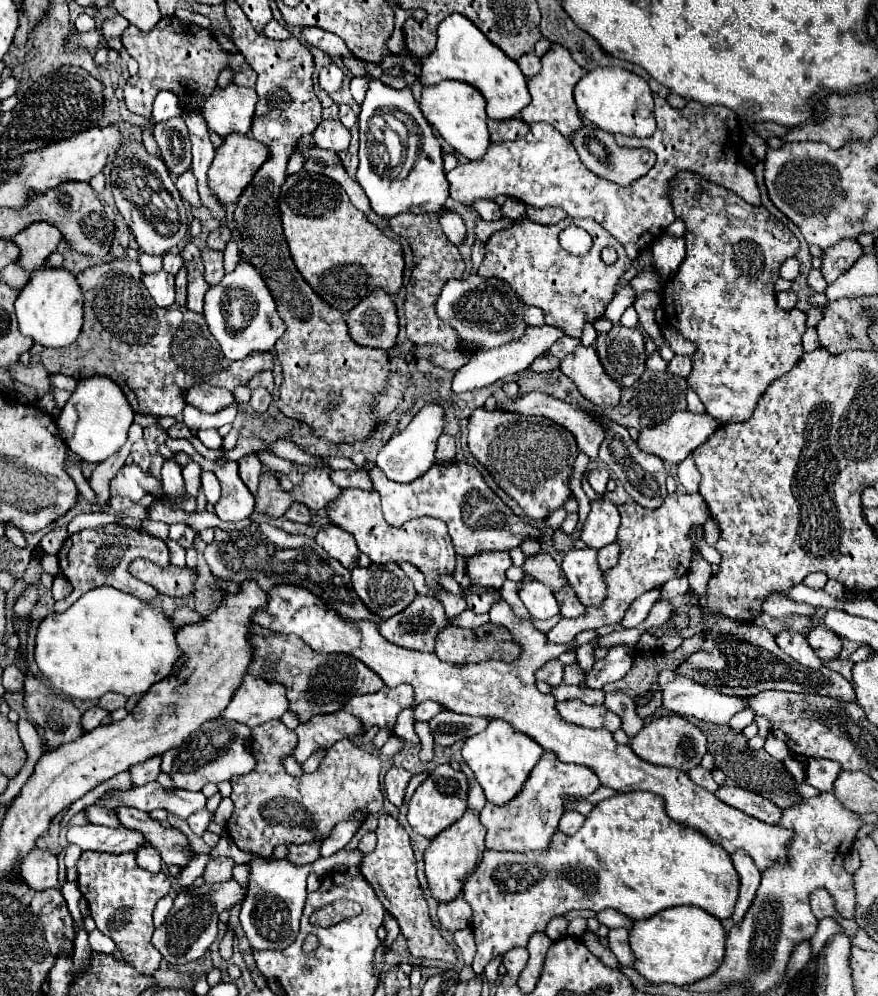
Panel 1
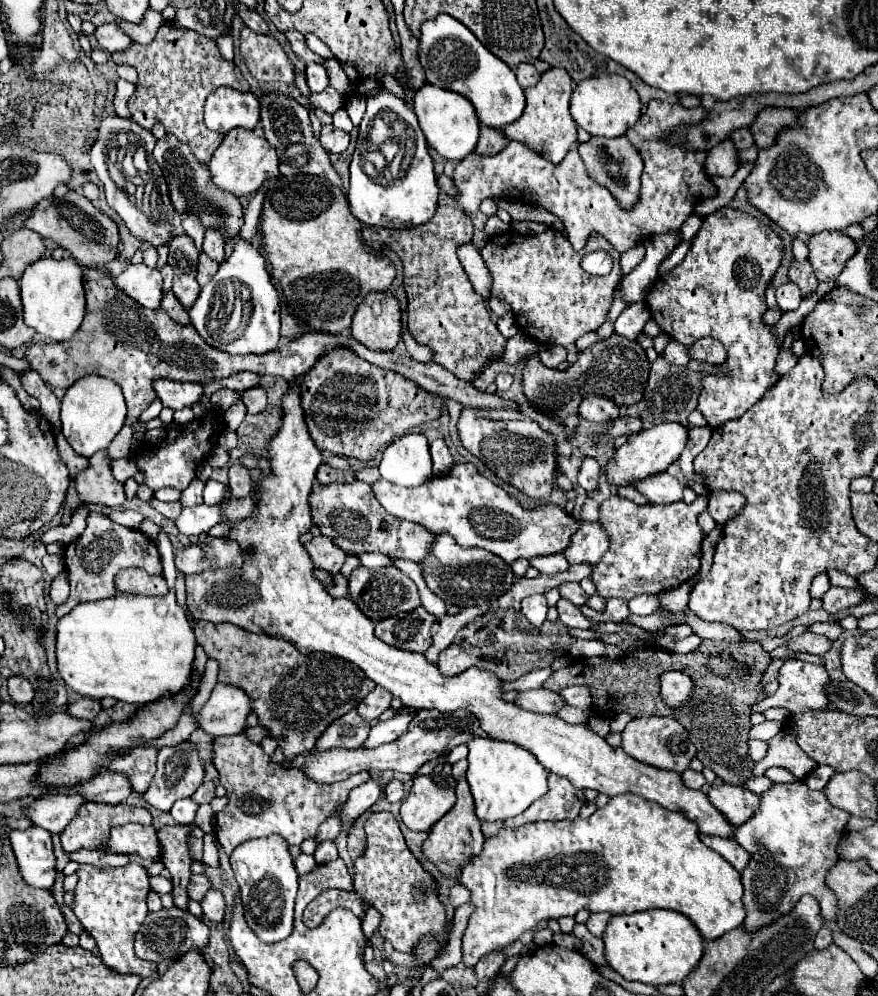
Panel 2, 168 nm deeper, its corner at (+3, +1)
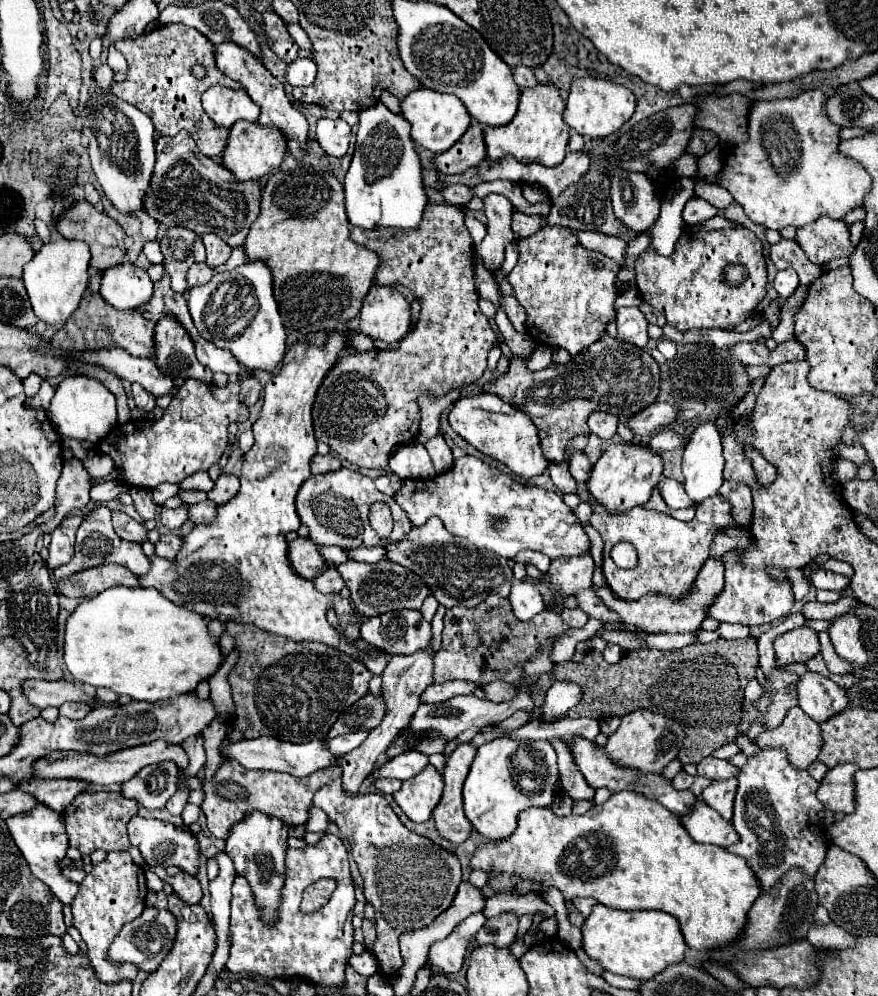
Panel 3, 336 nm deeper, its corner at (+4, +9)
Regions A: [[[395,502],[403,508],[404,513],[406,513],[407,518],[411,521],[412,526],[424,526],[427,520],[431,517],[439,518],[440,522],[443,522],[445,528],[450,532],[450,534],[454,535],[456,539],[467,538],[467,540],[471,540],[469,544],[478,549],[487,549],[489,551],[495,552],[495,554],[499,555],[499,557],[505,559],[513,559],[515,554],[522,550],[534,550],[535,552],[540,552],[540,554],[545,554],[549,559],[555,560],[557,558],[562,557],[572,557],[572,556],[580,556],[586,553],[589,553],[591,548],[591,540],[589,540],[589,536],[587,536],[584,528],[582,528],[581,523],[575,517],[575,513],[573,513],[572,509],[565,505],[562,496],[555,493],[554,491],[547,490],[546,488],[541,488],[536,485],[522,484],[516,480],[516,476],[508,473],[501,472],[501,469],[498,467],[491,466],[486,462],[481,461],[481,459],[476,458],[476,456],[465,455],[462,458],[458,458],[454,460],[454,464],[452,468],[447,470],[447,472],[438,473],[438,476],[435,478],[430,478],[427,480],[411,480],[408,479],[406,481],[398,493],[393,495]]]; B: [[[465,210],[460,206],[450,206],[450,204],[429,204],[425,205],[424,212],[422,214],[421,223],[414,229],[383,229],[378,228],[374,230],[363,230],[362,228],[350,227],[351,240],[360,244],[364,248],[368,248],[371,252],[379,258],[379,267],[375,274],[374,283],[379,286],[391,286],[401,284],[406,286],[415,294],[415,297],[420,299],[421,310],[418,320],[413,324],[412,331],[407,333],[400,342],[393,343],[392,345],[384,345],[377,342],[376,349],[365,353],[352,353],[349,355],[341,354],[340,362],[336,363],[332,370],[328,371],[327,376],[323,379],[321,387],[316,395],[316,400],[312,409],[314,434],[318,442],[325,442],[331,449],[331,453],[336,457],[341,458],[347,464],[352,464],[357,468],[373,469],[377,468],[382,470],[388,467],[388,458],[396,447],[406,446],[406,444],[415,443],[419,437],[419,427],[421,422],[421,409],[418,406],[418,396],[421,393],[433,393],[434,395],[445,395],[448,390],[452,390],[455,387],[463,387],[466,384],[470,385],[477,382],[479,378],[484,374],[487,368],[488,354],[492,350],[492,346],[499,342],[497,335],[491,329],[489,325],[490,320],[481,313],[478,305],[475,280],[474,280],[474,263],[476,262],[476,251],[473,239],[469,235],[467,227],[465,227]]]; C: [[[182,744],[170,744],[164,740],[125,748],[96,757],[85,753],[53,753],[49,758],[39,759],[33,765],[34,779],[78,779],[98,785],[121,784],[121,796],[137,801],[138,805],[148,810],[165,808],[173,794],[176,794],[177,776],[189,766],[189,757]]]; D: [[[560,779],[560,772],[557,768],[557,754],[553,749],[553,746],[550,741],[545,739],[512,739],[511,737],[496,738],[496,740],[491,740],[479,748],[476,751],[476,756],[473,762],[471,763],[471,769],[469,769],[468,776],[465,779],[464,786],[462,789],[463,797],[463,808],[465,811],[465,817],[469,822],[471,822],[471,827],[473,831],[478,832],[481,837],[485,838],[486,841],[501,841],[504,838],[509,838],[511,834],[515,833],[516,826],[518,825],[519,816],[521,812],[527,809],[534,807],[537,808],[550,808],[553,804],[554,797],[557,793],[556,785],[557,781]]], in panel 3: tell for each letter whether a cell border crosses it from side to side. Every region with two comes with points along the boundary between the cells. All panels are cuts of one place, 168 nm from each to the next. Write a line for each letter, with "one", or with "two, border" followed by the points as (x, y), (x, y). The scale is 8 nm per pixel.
A: one
B: one
C: two, border (180, 770), (170, 760), (144, 765), (132, 777), (121, 784)
D: one

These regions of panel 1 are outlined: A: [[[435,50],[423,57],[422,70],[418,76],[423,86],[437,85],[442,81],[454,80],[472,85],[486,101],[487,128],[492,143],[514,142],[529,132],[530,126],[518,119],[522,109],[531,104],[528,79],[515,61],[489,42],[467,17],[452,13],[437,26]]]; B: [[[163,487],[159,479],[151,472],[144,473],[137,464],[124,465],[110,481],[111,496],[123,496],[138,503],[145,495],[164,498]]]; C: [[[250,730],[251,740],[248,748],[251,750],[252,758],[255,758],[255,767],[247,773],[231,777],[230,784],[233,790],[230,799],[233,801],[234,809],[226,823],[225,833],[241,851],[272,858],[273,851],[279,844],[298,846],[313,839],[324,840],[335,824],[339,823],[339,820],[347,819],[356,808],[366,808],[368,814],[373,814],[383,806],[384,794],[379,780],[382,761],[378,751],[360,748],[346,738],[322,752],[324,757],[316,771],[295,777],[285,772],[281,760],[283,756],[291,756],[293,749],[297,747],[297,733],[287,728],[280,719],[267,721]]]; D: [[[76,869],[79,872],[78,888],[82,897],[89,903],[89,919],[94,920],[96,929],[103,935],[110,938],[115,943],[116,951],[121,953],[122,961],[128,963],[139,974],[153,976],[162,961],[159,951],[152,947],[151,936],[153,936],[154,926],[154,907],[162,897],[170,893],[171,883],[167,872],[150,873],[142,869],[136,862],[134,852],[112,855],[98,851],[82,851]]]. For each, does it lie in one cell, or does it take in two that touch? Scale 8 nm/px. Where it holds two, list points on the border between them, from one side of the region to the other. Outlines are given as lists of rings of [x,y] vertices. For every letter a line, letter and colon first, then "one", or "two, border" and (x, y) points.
A: two, border (517, 118), (508, 118), (504, 121), (488, 119)
B: one
C: one
D: one

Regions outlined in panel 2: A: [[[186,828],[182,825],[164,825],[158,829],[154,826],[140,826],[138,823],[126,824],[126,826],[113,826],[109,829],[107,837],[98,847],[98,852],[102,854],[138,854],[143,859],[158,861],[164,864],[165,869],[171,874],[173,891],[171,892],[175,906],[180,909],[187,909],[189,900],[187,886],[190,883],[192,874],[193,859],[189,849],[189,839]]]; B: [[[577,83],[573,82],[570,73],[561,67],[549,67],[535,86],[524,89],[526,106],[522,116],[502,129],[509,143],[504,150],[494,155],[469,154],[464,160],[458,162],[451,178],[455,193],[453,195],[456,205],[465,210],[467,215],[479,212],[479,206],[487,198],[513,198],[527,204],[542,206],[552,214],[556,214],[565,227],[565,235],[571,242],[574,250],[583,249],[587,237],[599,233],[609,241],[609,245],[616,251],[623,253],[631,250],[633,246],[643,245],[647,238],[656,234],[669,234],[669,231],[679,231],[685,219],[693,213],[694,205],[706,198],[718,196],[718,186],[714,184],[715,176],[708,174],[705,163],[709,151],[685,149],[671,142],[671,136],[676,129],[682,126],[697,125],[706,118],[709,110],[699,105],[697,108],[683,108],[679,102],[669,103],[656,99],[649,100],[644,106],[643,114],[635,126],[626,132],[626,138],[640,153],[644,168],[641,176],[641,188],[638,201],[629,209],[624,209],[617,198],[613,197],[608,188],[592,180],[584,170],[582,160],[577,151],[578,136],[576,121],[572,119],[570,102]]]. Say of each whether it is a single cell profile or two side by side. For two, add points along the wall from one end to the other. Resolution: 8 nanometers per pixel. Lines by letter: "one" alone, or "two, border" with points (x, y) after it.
A: two, border (156, 830), (158, 845), (159, 859)
B: two, border (509, 141), (522, 141), (548, 160), (555, 162), (559, 162), (575, 147)

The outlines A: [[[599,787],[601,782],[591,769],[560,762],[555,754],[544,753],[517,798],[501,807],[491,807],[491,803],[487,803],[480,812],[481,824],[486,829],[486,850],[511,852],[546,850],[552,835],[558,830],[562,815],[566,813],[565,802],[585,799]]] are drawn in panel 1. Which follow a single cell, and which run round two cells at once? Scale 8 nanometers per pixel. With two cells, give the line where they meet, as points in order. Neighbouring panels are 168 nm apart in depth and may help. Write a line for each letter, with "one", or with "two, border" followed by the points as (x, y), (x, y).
A: one

